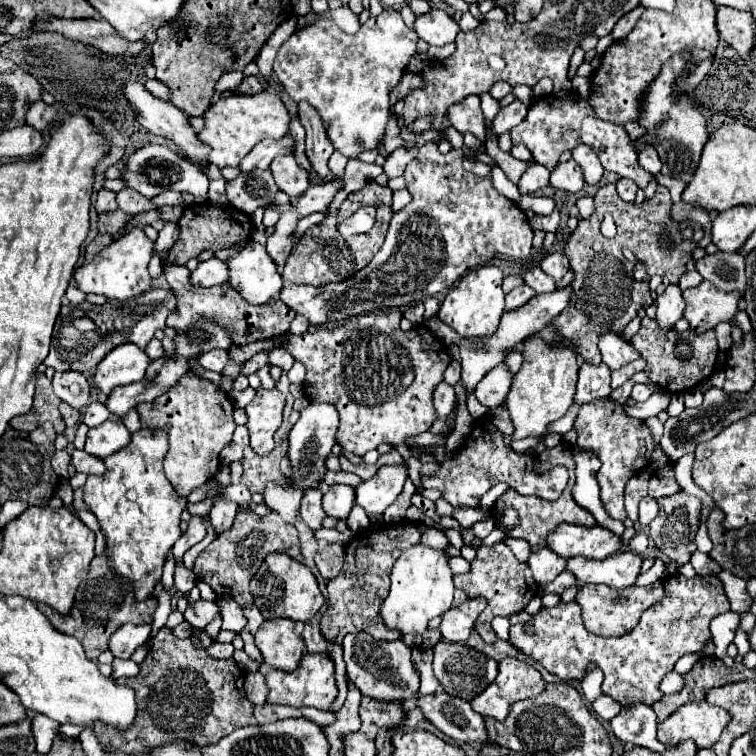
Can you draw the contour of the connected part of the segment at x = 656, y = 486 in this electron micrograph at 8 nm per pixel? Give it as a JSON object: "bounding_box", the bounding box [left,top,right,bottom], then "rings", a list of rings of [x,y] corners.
{"bounding_box":[648,463,680,499],"rings":[[[668,463],[664,469],[656,471],[648,481],[648,495],[654,499],[674,495],[678,491],[680,491],[680,485],[676,483],[676,477],[674,477],[674,463]]]}

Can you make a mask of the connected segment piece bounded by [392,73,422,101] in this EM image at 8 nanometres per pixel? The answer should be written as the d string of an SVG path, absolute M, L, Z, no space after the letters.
M406 73L406 75L402 77L402 81L400 81L400 85L392 91L392 99L396 101L396 99L406 97L406 93L408 93L410 89L416 89L418 85L422 85L422 77L420 77L418 73Z

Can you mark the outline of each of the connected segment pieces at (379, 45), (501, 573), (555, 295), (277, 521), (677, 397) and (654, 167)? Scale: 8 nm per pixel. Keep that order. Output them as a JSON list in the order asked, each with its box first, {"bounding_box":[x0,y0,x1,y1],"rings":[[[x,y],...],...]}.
[{"bounding_box":[274,9,418,159],"rings":[[[384,9],[378,17],[370,17],[356,35],[344,33],[332,21],[318,19],[298,29],[280,47],[274,61],[274,71],[294,101],[308,99],[310,105],[318,109],[334,147],[342,151],[342,155],[352,159],[358,157],[364,149],[374,149],[382,141],[386,133],[386,121],[390,117],[388,95],[398,85],[410,57],[416,53],[416,43],[418,35],[414,33],[414,29],[406,27],[398,9]]]},{"bounding_box":[454,543,538,645],"rings":[[[498,543],[494,547],[480,545],[478,557],[470,565],[472,565],[472,569],[466,575],[454,575],[454,585],[464,589],[468,597],[484,597],[490,603],[490,619],[480,619],[482,627],[476,627],[476,631],[486,643],[494,645],[498,641],[498,637],[490,625],[492,619],[496,615],[510,617],[514,613],[522,613],[526,609],[528,601],[534,595],[538,595],[538,585],[534,581],[530,581],[530,577],[528,577],[530,575],[528,563],[518,561],[506,543]]]},{"bounding_box":[426,285,570,391],"rings":[[[568,285],[568,287],[562,287],[562,289],[554,289],[554,291],[544,293],[544,295],[536,295],[536,297],[530,299],[528,305],[524,305],[524,307],[520,307],[520,309],[516,309],[516,311],[504,313],[502,319],[500,319],[498,331],[496,331],[492,337],[488,337],[488,339],[466,339],[466,337],[458,337],[458,333],[454,333],[454,329],[450,329],[450,327],[448,327],[444,321],[440,321],[436,315],[432,315],[426,325],[428,325],[428,329],[430,329],[432,333],[436,333],[446,345],[450,345],[450,343],[458,343],[458,345],[460,345],[460,355],[462,355],[462,359],[460,359],[460,363],[462,363],[462,383],[464,383],[464,387],[466,387],[468,391],[472,391],[490,369],[494,369],[498,363],[504,361],[504,357],[508,355],[508,351],[510,351],[512,347],[516,347],[516,345],[522,343],[526,337],[530,337],[530,335],[536,333],[538,329],[542,329],[542,327],[546,327],[548,323],[552,323],[554,317],[558,317],[558,313],[560,313],[562,309],[566,309],[568,303],[570,303],[570,285]]]},{"bounding_box":[194,511,302,605],"rings":[[[240,511],[234,519],[232,529],[218,535],[198,555],[198,559],[194,563],[194,575],[200,581],[206,581],[216,591],[218,597],[230,595],[238,605],[246,605],[246,603],[252,603],[248,583],[254,577],[254,573],[258,571],[258,567],[262,565],[262,561],[266,559],[266,555],[272,551],[282,551],[282,553],[288,553],[290,557],[294,557],[296,561],[302,561],[300,539],[298,539],[296,527],[286,523],[282,517],[278,517],[278,513],[258,517],[254,513]]]},{"bounding_box":[667,393,684,417],"rings":[[[673,393],[671,394],[670,404],[667,408],[667,413],[670,417],[678,417],[682,411],[684,411],[684,398],[683,395],[680,393]]]},{"bounding_box":[638,145,662,175],"rings":[[[648,145],[646,149],[642,149],[642,151],[638,153],[638,161],[640,161],[640,165],[642,165],[646,171],[650,171],[652,175],[658,175],[660,169],[662,169],[662,161],[660,161],[660,157],[658,157],[658,153],[656,153],[656,149],[654,149],[652,145]]]}]

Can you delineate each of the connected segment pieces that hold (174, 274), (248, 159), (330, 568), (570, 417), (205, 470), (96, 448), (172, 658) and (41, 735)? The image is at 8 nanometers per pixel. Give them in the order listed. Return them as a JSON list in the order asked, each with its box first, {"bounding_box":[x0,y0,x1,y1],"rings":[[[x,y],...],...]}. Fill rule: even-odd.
[{"bounding_box":[164,265,296,345],"rings":[[[164,265],[164,275],[168,279],[170,289],[174,289],[178,297],[178,307],[168,317],[168,325],[176,327],[178,331],[184,331],[186,327],[190,327],[194,321],[198,321],[198,317],[206,317],[206,321],[218,321],[218,325],[222,325],[222,329],[230,333],[230,339],[234,345],[248,345],[254,341],[284,335],[292,319],[296,317],[296,313],[280,299],[270,299],[268,303],[256,307],[242,301],[242,295],[236,289],[230,289],[230,285],[216,285],[206,289],[190,285],[190,271],[188,267],[182,267],[182,265]]]},{"bounding_box":[240,135,294,173],"rings":[[[286,135],[284,139],[264,139],[260,141],[240,163],[242,173],[250,173],[252,169],[266,169],[276,155],[286,155],[294,151],[294,139]]]},{"bounding_box":[316,545,346,581],"rings":[[[342,545],[320,547],[316,553],[316,565],[318,565],[320,575],[328,581],[330,581],[330,577],[338,577],[338,573],[342,571],[344,559],[346,559],[346,553],[344,553]]]},{"bounding_box":[548,405,580,435],"rings":[[[572,405],[570,409],[568,409],[568,413],[562,417],[562,419],[558,419],[558,421],[554,421],[550,427],[548,427],[548,433],[560,433],[560,435],[564,435],[570,427],[572,427],[572,423],[574,423],[574,419],[576,419],[576,415],[578,415],[578,409],[580,409],[580,405]]]},{"bounding_box":[136,371,236,497],"rings":[[[190,371],[174,389],[168,389],[152,403],[142,403],[136,407],[142,427],[164,427],[170,425],[170,449],[164,457],[164,471],[174,489],[186,497],[192,489],[200,487],[204,481],[212,479],[220,469],[220,451],[230,443],[236,429],[232,411],[232,399],[222,393],[218,385],[204,379],[202,375]]]},{"bounding_box":[86,417,130,457],"rings":[[[110,417],[106,423],[88,431],[86,451],[96,457],[108,457],[130,443],[130,433],[120,417]]]},{"bounding_box":[94,627,254,755],"rings":[[[162,627],[152,639],[146,659],[140,663],[138,677],[122,677],[120,685],[128,685],[138,697],[138,715],[130,729],[120,737],[114,727],[96,723],[94,733],[102,747],[114,747],[128,755],[150,755],[158,745],[188,741],[198,747],[218,743],[234,729],[254,723],[254,703],[244,693],[244,671],[234,659],[216,661],[202,647],[194,647],[192,639],[174,637],[170,627]]]},{"bounding_box":[32,715,58,753],"rings":[[[34,715],[32,717],[32,733],[34,733],[34,739],[36,739],[36,751],[38,753],[46,753],[50,751],[50,745],[52,745],[52,739],[58,735],[58,721],[50,721],[46,715]]]}]

